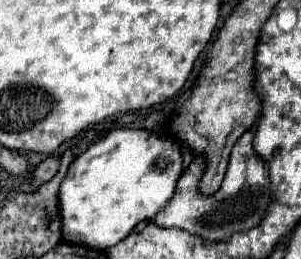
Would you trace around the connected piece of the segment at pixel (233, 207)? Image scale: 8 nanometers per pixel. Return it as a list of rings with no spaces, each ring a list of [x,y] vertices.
[[[247,131],[235,143],[223,185],[213,197],[203,197],[201,193],[197,193],[197,175],[187,173],[187,175],[179,177],[171,201],[155,215],[153,221],[159,227],[179,227],[179,229],[195,233],[203,239],[209,239],[209,241],[217,241],[235,231],[243,231],[243,229],[251,229],[251,227],[259,225],[259,221],[263,219],[263,215],[271,203],[271,195],[269,195],[269,185],[249,187],[245,183],[245,159],[251,155],[255,155],[253,133]]]

